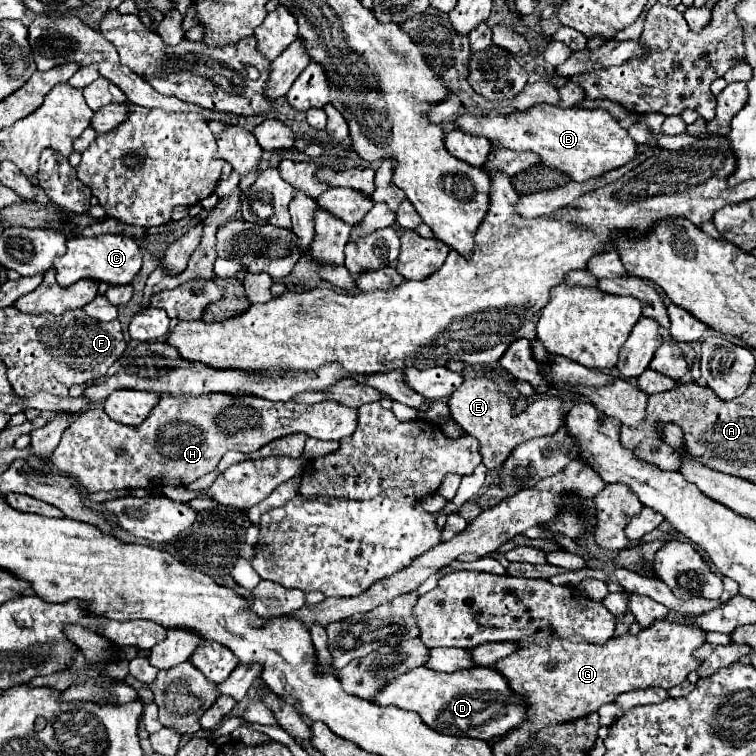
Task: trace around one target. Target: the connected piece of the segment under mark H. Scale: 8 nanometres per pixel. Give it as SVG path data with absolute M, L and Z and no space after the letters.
M209 393L209 395L177 395L169 397L163 395L159 405L151 411L149 419L143 421L137 427L123 427L109 419L105 411L97 405L87 411L83 411L79 417L71 421L71 425L65 429L61 443L57 445L55 453L49 457L57 469L63 473L73 475L75 481L79 481L89 493L97 491L113 491L113 489L161 489L165 485L189 485L195 479L199 479L205 473L211 473L221 457L227 451L243 451L253 453L261 449L263 445L285 437L293 433L303 433L313 439L321 441L333 441L343 439L353 433L357 427L357 409L345 407L335 401L321 401L315 405L299 405L293 401L287 403L275 403L259 397L233 397L227 393Z

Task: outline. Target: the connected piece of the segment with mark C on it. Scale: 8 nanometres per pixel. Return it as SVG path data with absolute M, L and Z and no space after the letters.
M73 235L67 237L65 245L67 245L65 255L53 261L53 267L57 271L57 281L61 287L69 287L85 277L93 277L99 283L107 283L107 285L127 285L135 279L135 275L141 269L141 259L143 259L141 249L131 237L125 235L97 235L97 237Z

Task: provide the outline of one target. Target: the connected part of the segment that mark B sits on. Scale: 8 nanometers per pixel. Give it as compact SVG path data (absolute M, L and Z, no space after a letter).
M539 103L527 111L517 111L507 117L497 113L487 117L463 113L457 119L457 125L467 133L479 133L487 137L501 149L535 151L541 155L547 167L559 169L579 183L601 177L603 173L619 169L621 165L627 165L639 157L633 137L603 109L559 109L549 103Z

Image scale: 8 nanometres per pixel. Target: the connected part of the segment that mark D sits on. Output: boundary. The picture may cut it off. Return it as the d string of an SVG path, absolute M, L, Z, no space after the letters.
M415 667L391 679L371 701L377 705L395 705L399 709L413 711L427 727L439 733L455 737L465 735L483 741L505 735L525 719L523 699L515 695L505 677L491 667L473 667L453 673L433 673L431 669Z

